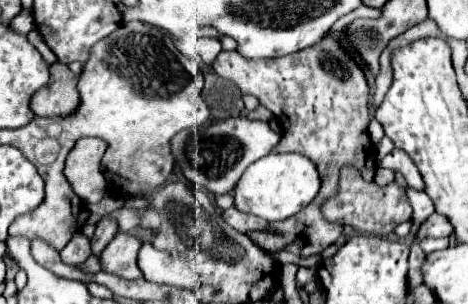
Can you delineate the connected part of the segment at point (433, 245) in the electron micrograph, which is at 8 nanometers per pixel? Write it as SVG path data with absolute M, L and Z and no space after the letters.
M442 237L442 239L424 239L422 241L422 249L426 253L434 253L434 251L440 251L440 249L446 249L450 245L450 239Z

